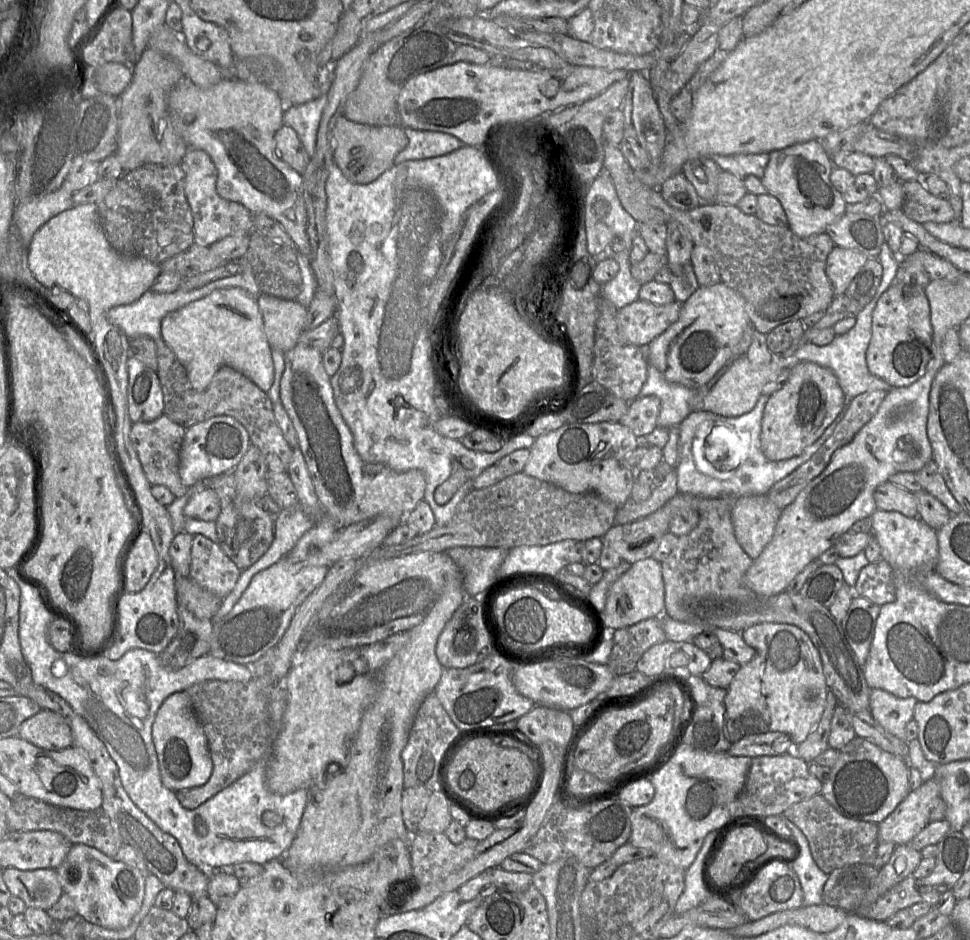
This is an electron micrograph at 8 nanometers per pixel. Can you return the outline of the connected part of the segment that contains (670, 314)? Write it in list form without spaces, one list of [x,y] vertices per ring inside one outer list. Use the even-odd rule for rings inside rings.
[[[638,299],[619,309],[616,321],[623,338],[640,347],[648,345],[675,323],[680,310],[681,304],[677,301],[656,305]]]

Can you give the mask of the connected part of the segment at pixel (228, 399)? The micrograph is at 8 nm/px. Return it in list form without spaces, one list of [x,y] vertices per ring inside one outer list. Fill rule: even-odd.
[[[161,338],[154,339],[154,342],[158,361],[156,373],[163,391],[164,415],[185,429],[212,417],[231,416],[245,427],[250,444],[263,453],[268,471],[287,473],[293,449],[285,440],[275,420],[272,402],[267,392],[261,390],[245,375],[228,366],[216,372],[205,390],[197,391],[192,387],[186,369],[165,341]]]

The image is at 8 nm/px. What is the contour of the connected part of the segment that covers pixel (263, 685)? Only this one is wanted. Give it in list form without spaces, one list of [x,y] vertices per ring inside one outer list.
[[[252,677],[247,682],[209,680],[185,690],[192,710],[205,732],[213,764],[212,773],[206,783],[175,792],[185,809],[197,808],[259,762],[266,762],[267,766],[276,737],[269,716],[269,702],[277,685],[278,682],[274,679]]]

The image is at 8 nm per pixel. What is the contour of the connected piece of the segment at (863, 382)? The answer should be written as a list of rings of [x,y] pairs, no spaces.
[[[879,297],[873,299],[855,315],[855,325],[846,333],[836,335],[835,338],[825,346],[817,346],[811,342],[805,342],[800,345],[793,356],[795,362],[813,362],[822,367],[830,369],[836,376],[844,396],[850,400],[861,393],[883,389],[890,391],[891,387],[883,379],[873,375],[866,363],[866,351],[871,339],[872,313],[876,307]]]

